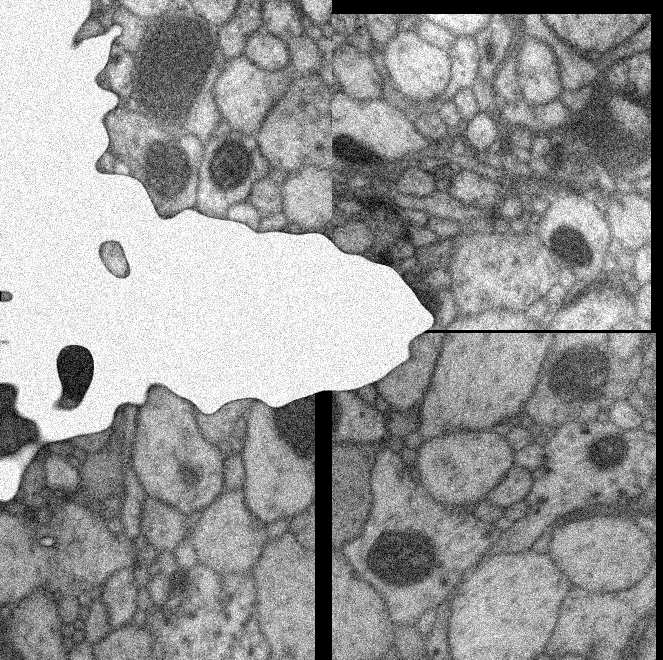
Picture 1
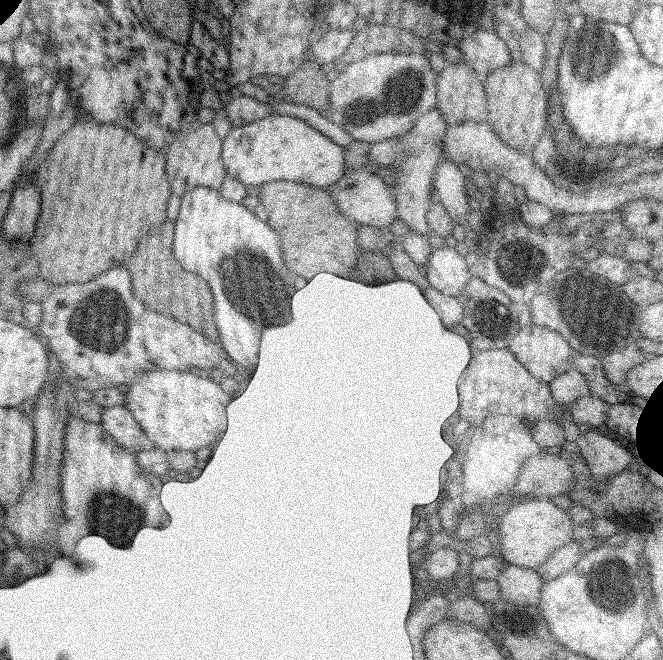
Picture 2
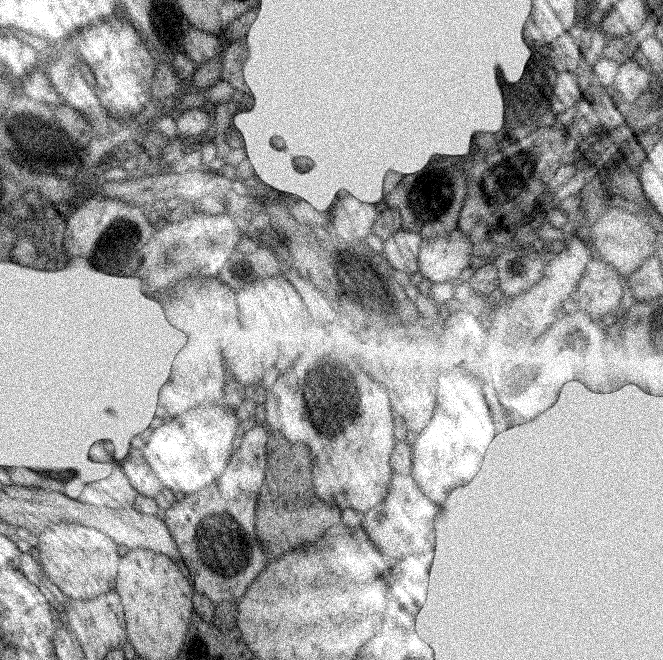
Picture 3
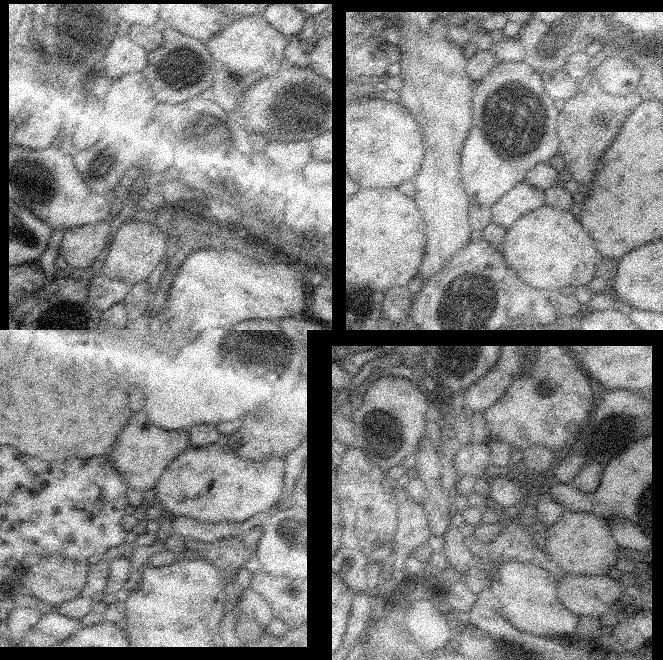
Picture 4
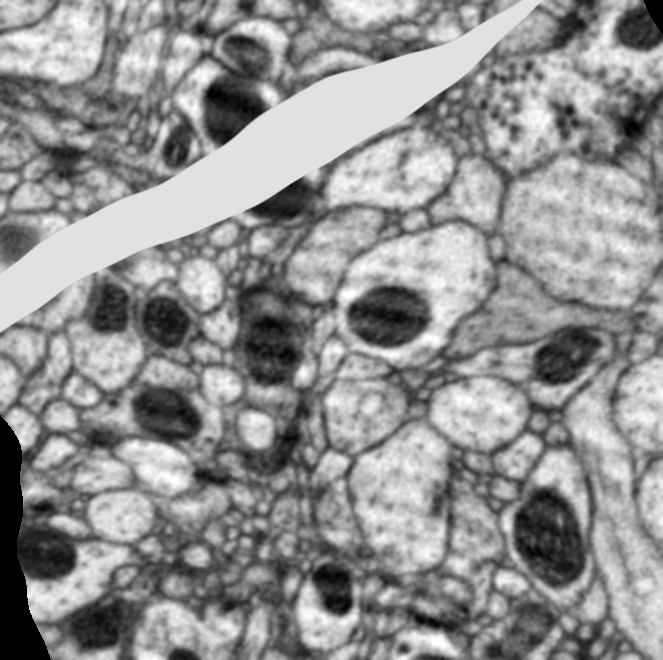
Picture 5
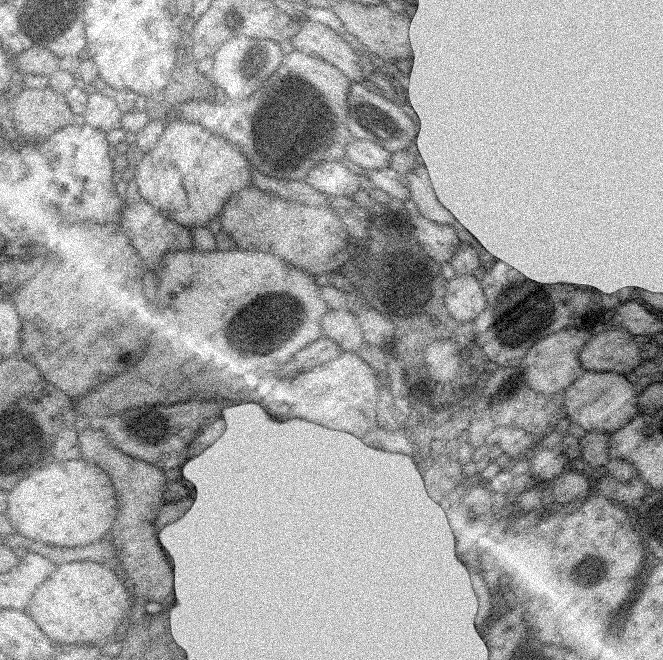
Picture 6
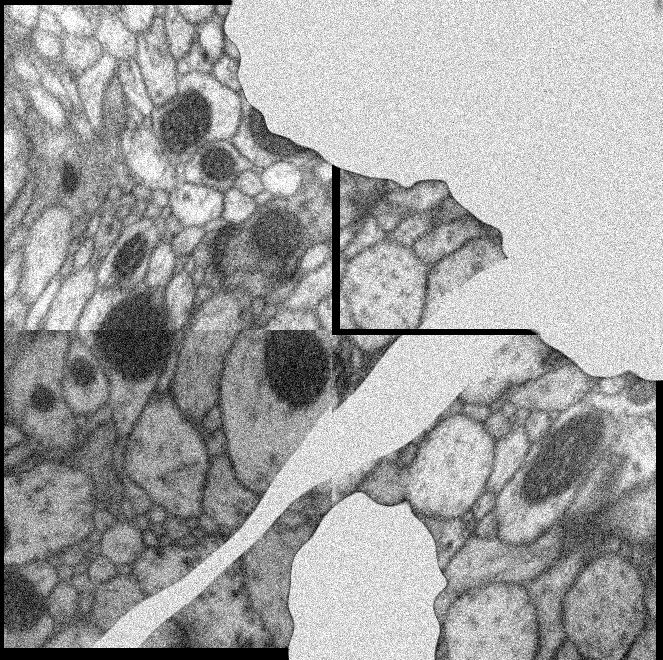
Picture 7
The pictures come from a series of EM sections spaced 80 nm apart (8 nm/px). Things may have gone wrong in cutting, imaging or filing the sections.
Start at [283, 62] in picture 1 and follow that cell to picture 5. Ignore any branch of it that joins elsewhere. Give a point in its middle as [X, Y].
[77, 391]

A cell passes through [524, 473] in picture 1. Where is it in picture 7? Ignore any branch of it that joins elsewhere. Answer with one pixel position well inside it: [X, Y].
[511, 451]

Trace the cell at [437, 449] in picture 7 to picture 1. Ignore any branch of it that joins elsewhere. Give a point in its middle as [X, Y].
[462, 469]

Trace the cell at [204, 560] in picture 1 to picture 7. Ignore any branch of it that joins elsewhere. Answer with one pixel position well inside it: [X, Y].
[228, 500]

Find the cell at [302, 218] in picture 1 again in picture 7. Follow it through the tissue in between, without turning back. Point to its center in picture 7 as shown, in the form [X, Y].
[280, 179]

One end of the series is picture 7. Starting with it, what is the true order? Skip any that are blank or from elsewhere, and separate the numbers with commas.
7, 6, 5, 4, 3, 2, 1

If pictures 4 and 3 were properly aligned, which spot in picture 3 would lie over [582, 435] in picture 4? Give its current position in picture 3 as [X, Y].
[157, 39]

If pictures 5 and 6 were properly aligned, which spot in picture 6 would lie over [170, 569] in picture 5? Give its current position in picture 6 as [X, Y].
[574, 477]

